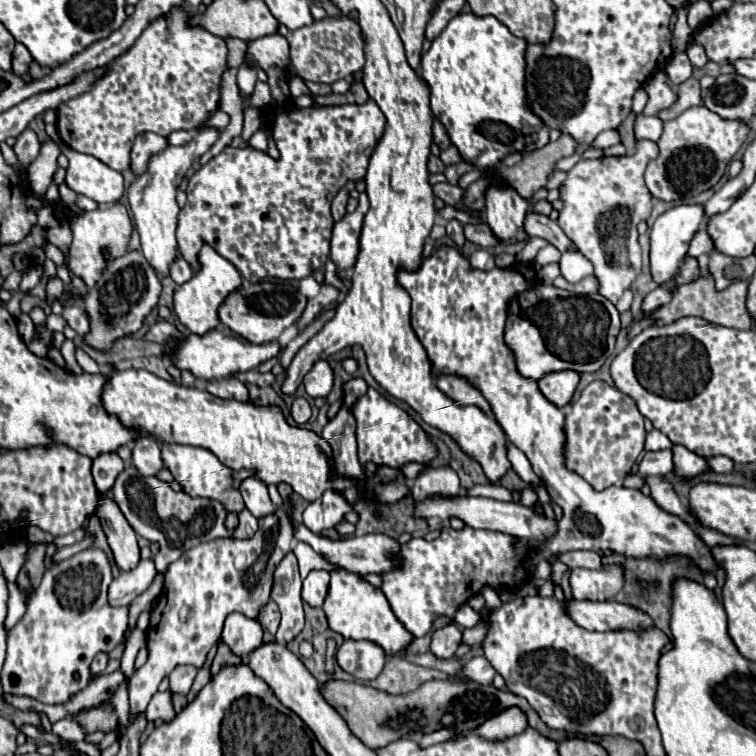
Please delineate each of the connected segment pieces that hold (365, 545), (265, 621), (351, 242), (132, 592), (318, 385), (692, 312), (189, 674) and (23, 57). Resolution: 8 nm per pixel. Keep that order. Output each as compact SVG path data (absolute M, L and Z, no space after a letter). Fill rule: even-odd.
M293 522L293 536L295 540L307 542L317 554L321 554L327 562L337 564L341 568L349 568L351 572L361 572L361 574L381 574L381 572L389 572L397 566L397 554L401 550L399 542L395 538L389 538L385 534L365 534L361 538L339 538L339 540L331 540L327 536L315 534L309 528L305 528L303 524L295 524Z
M269 600L265 606L261 606L257 620L261 622L261 626L265 630L269 630L271 634L277 632L277 620L279 620L279 612L277 612L277 604L273 604L273 600Z
M365 192L359 194L359 206L353 214L347 214L343 220L335 222L333 238L331 238L331 258L339 270L353 268L359 254L359 236L363 216L369 210L369 200Z
M141 560L133 570L121 572L117 580L109 586L109 604L113 606L125 606L131 604L133 598L143 594L153 578L155 578L155 564L153 560Z
M317 360L305 374L303 384L309 396L327 396L334 382L334 372L327 360Z
M699 278L693 284L685 284L685 288L679 288L675 292L675 298L671 300L671 304L665 304L665 306L653 310L649 314L649 318L653 320L655 326L667 326L667 324L677 322L683 316L699 316L711 324L737 328L737 330L749 330L753 326L753 320L745 308L745 296L747 296L747 282L741 282L741 288L737 284L731 284L725 292L717 292L713 280ZM739 298L741 298L741 310L739 310Z
M177 666L171 674L169 674L169 682L171 682L171 692L179 692L179 694L187 694L193 680L197 676L197 668L193 666Z
M15 44L15 50L13 50L13 72L17 74L17 76L21 76L21 74L25 74L27 72L27 68L29 68L29 64L31 64L31 52L23 46L23 44Z

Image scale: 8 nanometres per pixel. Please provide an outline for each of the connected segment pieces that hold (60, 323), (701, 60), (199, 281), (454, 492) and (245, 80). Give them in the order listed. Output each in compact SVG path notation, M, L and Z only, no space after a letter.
M49 314L47 316L47 320L45 320L45 326L49 328L49 330L53 330L53 332L61 332L63 328L65 328L65 324L67 324L67 320L63 318L63 314Z
M689 44L689 48L685 52L687 52L687 56L695 68L703 68L707 64L707 56L705 56L705 50L701 46Z
M203 244L201 252L199 252L199 264L201 264L201 268L193 272L191 280L177 286L175 294L173 294L173 310L179 318L179 322L193 334L205 334L205 332L209 332L209 328L215 328L219 324L217 304L221 304L221 300L225 300L225 296L229 292L233 292L233 288L239 288L243 282L241 272L229 260L225 260L221 254L217 254L209 244Z
M425 466L423 472L415 478L411 488L413 496L421 500L421 496L431 496L433 492L445 492L445 496L459 496L459 476L451 466Z
M243 64L243 66L239 68L239 74L237 74L237 86L239 86L239 94L241 94L243 98L253 92L255 80L257 80L255 70L253 70L249 64Z

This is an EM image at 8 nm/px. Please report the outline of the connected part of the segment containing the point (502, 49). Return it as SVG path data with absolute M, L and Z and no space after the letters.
M461 12L423 54L423 80L431 88L431 110L445 124L451 142L477 168L495 168L513 152L543 148L549 130L525 108L527 42L509 32L495 16Z

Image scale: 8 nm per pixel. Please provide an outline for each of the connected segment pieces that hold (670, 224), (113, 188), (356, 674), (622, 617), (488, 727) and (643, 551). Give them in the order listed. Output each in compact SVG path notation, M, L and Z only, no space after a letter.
M701 204L673 206L655 220L655 224L651 228L651 274L653 274L655 282L665 284L675 276L683 256L687 254L689 242L691 242L693 234L699 230L703 220L705 220L705 212L703 212Z
M61 142L61 152L69 158L65 184L75 192L87 198L93 198L99 204L113 204L117 202L123 192L123 176L103 164L99 158L91 154L77 152Z
M345 640L337 650L337 664L357 680L375 680L385 664L385 650L369 640Z
M563 600L563 610L571 620L585 630L617 630L637 628L637 624L653 624L653 620L637 608L619 602L591 602L591 600Z
M509 708L505 712L485 720L485 724L481 724L481 728L477 728L477 734L487 740L503 740L517 732L523 732L525 728L527 728L525 716L521 716L521 712L517 712L517 708Z
M443 246L423 260L421 270L401 272L399 284L413 298L413 330L433 362L433 372L457 372L457 376L465 376L481 390L491 404L497 422L505 428L509 442L527 454L533 472L547 486L551 500L563 508L563 518L557 522L557 536L545 544L535 574L537 586L549 578L555 556L569 550L601 552L609 548L635 558L683 554L693 558L701 570L715 570L709 548L681 518L663 512L639 490L625 486L595 490L577 472L571 472L565 466L565 414L545 400L535 380L525 380L517 372L513 352L509 352L509 346L501 336L509 296L531 286L517 268L507 268L505 272L501 272L501 268L493 268L491 272L471 270L469 260L463 258L457 248Z

